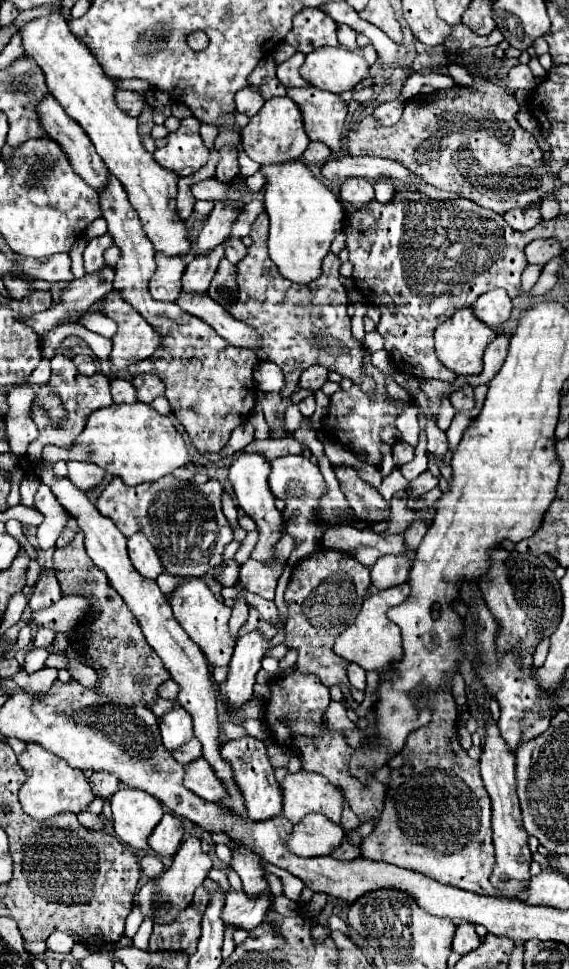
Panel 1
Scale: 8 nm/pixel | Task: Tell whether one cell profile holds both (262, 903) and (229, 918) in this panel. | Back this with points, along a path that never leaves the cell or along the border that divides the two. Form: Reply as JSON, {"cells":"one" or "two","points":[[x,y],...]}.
{"cells":"one","points":[[248,918]]}

